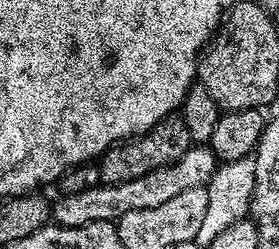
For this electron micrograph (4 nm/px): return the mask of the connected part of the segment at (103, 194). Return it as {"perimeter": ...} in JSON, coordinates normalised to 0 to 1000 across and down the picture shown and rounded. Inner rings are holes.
{"perimeter":[[[688,586],[645,643],[609,663],[516,699],[502,715],[470,715],[419,743],[348,735],[344,755],[301,755],[290,771],[258,771],[219,803],[186,803],[179,819],[179,884],[190,904],[222,916],[276,916],[323,892],[419,888],[466,843],[538,843],[552,827],[581,827],[581,811],[652,779],[652,763],[742,743],[746,719],[774,687],[781,647],[746,586]]]}

